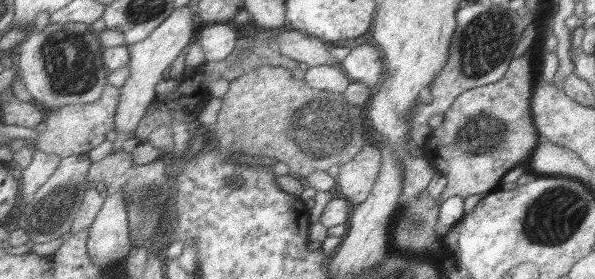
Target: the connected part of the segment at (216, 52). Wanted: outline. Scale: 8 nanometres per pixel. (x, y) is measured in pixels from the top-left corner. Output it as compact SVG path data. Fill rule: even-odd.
M231 23L199 25L197 41L201 43L205 63L221 63L233 53L237 45L237 27Z

